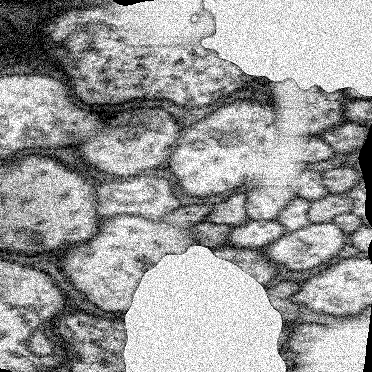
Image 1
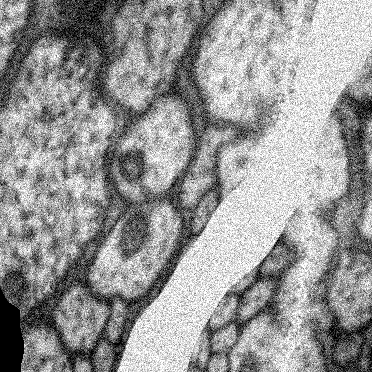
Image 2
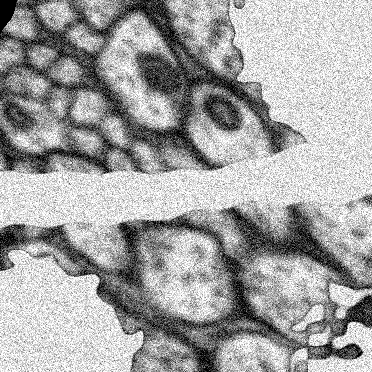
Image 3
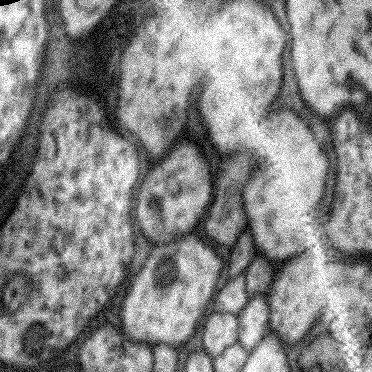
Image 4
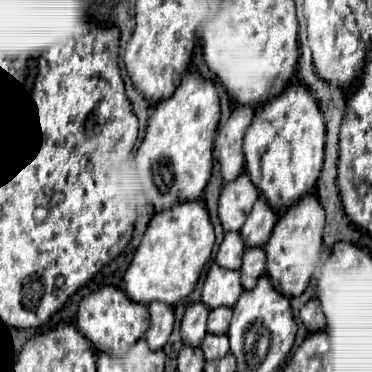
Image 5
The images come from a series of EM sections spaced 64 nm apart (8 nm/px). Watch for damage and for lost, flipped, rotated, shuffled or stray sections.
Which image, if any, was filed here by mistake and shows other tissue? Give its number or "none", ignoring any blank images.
none

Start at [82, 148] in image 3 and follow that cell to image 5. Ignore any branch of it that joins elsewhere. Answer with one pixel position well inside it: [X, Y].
[255, 259]

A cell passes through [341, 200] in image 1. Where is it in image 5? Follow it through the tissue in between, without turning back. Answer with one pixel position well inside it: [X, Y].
[215, 347]

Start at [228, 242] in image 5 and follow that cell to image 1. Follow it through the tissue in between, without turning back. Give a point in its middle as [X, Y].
[231, 213]

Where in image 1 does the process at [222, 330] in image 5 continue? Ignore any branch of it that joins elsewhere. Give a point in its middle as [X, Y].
[294, 216]

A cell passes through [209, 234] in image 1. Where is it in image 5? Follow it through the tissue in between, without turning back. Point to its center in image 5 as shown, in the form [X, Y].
[260, 223]

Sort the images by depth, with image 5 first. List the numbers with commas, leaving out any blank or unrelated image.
5, 3, 2, 4, 1

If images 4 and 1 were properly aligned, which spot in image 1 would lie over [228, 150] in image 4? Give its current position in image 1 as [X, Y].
[80, 191]

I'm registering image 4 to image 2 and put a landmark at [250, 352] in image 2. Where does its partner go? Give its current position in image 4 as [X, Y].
[260, 370]

